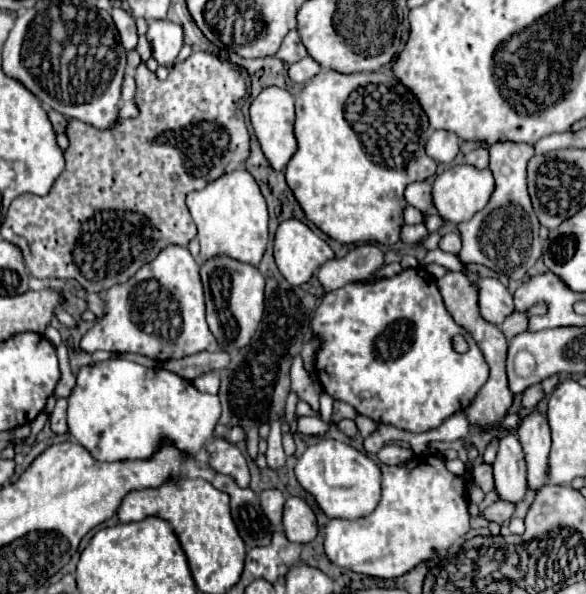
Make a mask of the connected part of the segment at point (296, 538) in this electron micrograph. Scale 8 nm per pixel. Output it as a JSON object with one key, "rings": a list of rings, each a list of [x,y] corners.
{"rings":[[[287,498],[283,510],[283,528],[285,536],[291,542],[305,544],[317,536],[317,520],[313,510],[301,498]]]}

